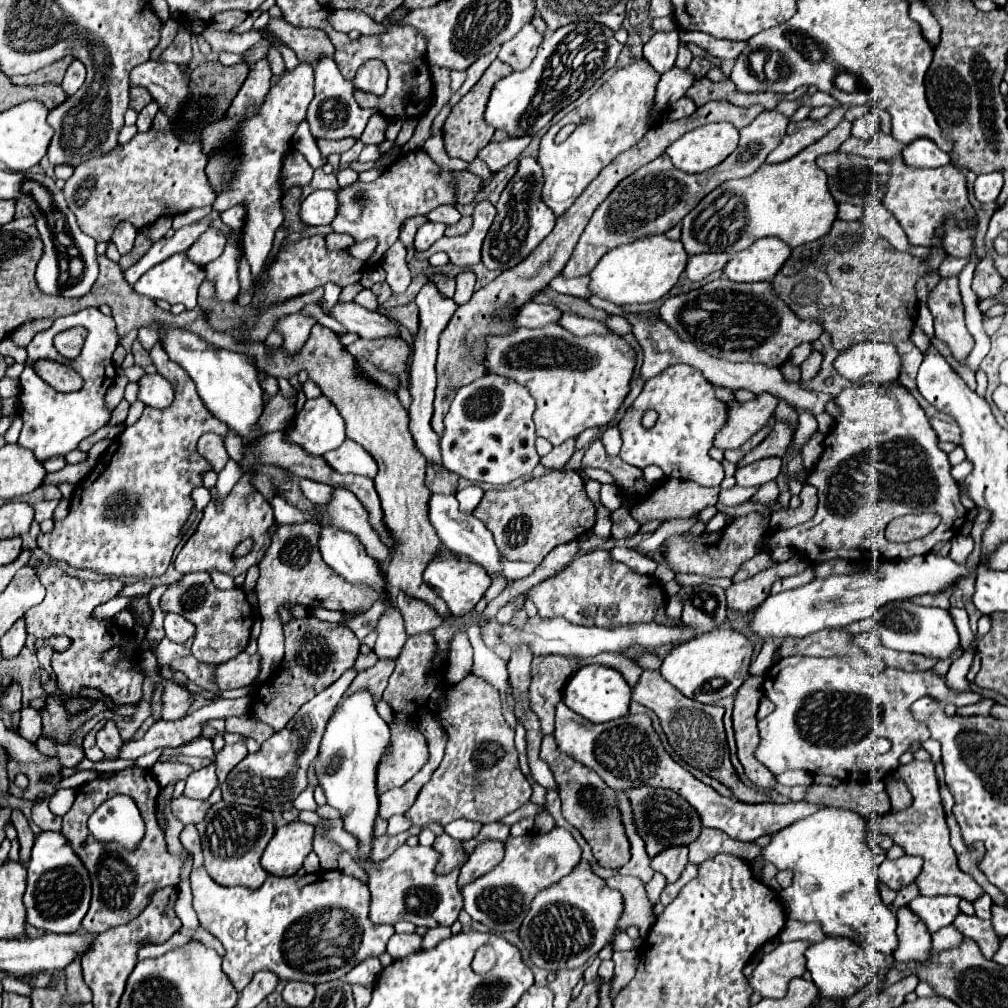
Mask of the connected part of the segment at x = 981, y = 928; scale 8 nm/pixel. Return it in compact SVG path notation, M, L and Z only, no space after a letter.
M960 912L960 916L956 916L956 920L954 920L954 926L964 936L976 940L986 958L992 958L992 954L998 948L998 936L996 936L990 920L980 920L978 916L970 916L970 914Z

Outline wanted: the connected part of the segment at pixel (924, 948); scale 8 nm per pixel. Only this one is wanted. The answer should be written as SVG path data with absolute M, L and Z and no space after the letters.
M906 906L898 912L898 948L888 958L890 964L924 962L930 956L930 936L924 922L920 922Z

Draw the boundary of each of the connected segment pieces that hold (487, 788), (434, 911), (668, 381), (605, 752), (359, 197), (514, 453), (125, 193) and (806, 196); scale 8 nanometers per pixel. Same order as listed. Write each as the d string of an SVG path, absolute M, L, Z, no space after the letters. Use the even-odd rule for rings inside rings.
M410 636L402 648L402 654L398 656L390 684L382 694L382 700L386 700L396 714L404 712L408 720L414 722L420 722L424 714L430 714L434 720L438 720L448 736L442 764L434 772L432 780L420 790L416 802L404 816L412 820L412 826L420 828L426 828L432 822L446 826L456 818L490 824L518 810L532 796L532 786L518 766L514 728L508 726L502 714L498 688L474 674L450 686L444 680L444 672L434 664L434 656L434 636ZM416 704L424 704L426 708L418 708ZM430 704L436 704L436 708L428 708Z
M302 810L298 812L298 820L308 822L312 826L322 826L324 828L324 836L334 842L336 846L340 846L342 850L350 852L350 856L354 858L354 862L368 874L368 886L372 892L372 900L370 900L370 920L374 924L396 924L400 920L408 920L416 926L452 926L452 922L458 918L460 910L462 910L462 894L456 886L458 882L458 870L446 874L446 876L438 876L434 872L434 866L438 862L438 854L434 848L428 846L400 846L392 856L388 856L382 862L370 862L370 860L362 860L360 858L360 842L344 832L344 824L340 824L340 818L336 820L324 820L320 818L316 812L308 812ZM412 896L412 906L406 906L406 900Z
M686 364L668 366L664 372L644 382L644 390L634 400L632 410L620 420L624 440L620 458L638 468L656 464L669 479L689 480L700 486L720 486L724 480L724 468L720 462L708 456L708 450L712 448L714 434L724 420L726 404L716 400L710 382L700 370ZM648 408L658 412L658 420L652 428L644 428L640 424L640 418Z
M564 702L556 706L556 730L554 730L556 744L560 752L572 756L586 768L598 772L602 780L618 792L638 788L638 786L652 786L652 788L670 788L680 794L692 808L696 808L700 820L708 828L716 828L726 832L730 838L742 842L754 842L762 834L774 834L780 828L790 826L792 822L816 812L820 806L808 802L762 802L762 804L746 804L740 800L724 798L714 788L706 786L704 782L696 780L688 770L676 764L668 752L664 750L658 734L652 728L652 722L646 714L630 714L618 720L610 720L604 724L592 724L580 716L576 716Z
M414 150L400 154L378 180L370 184L358 180L342 188L338 192L338 214L330 226L334 232L350 234L356 242L364 242L368 238L378 240L374 254L366 260L366 268L370 268L378 264L384 252L398 240L400 226L406 218L426 214L442 204L452 204L452 202L454 202L452 172L442 170L438 164L434 164L424 150Z
M484 374L482 378L474 380L472 384L462 386L456 392L456 398L450 404L450 412L444 418L446 430L440 440L444 466L462 478L468 478L472 482L490 482L494 486L510 484L516 478L530 474L536 468L536 464L540 462L540 456L534 448L534 438L536 438L534 422L532 422L534 408L536 406L534 406L534 398L530 396L530 392L524 386L520 386L514 380L508 380L504 376Z
M150 130L148 134L136 134L126 146L116 146L106 156L98 156L94 160L88 160L86 164L78 164L74 168L72 178L66 180L62 192L68 202L68 208L78 218L80 230L98 242L108 242L112 230L122 220L128 220L136 228L142 228L152 224L160 216L174 216L192 208L212 204L216 200L216 192L210 188L204 174L206 160L208 158L202 152L200 144L180 142L172 132Z
M842 120L824 138L804 148L794 158L780 164L762 164L752 176L728 180L714 192L704 196L700 204L682 220L684 250L688 254L702 252L730 252L736 254L748 248L754 240L776 236L790 248L814 242L830 232L836 220L838 206L828 192L828 178L816 166L816 158L824 152L836 152L838 146L850 136L852 122Z

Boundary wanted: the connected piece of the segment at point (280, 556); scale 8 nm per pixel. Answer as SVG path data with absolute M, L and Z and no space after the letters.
M304 522L304 524L290 524L290 526L278 526L276 534L272 536L272 544L268 546L264 558L260 560L260 578L256 582L258 592L258 610L262 616L262 632L258 636L258 654L260 654L260 674L256 678L258 684L266 682L272 674L272 668L280 664L284 656L284 638L280 636L280 618L278 618L278 606L286 604L304 604L306 608L328 608L328 610L340 610L340 612L366 612L374 600L378 600L378 594L371 586L366 584L350 584L344 578L340 578L332 568L328 568L320 550L316 548L320 540L320 526L316 522Z

